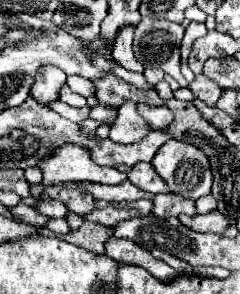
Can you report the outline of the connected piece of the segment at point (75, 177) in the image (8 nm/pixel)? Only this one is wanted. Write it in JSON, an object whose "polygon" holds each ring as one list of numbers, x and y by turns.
{"polygon":[[62,145,58,153,45,157,37,165,44,174,40,185,30,187,30,197,34,201,40,199,46,185,68,183,68,181,92,181,92,183,122,183,126,173,114,167,98,167,90,161,86,149,78,149,78,145]]}

